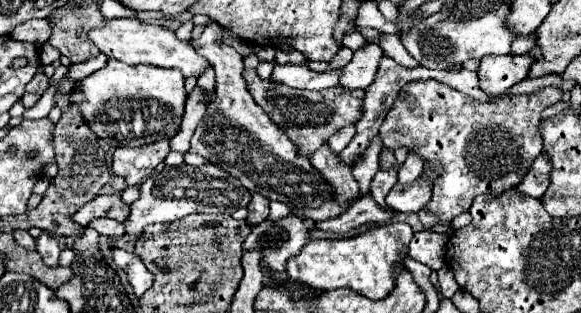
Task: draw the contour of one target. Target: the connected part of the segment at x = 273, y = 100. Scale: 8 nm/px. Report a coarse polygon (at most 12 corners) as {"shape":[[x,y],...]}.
{"shape":[[242,76],[256,104],[310,158],[358,120],[364,90],[296,90]]}

